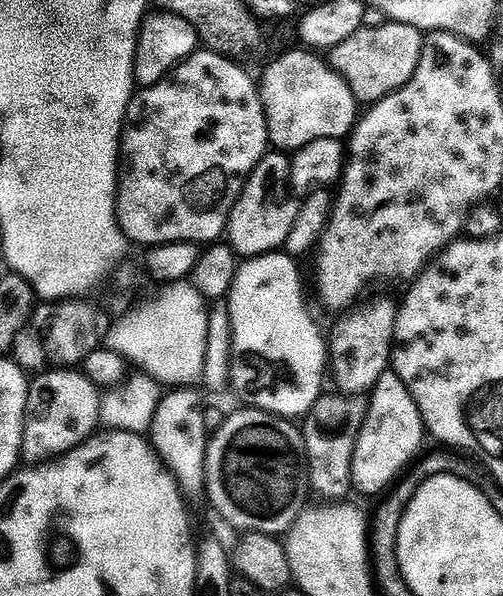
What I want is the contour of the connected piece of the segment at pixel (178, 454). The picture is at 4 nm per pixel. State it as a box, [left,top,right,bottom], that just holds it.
[151,386,207,493]

